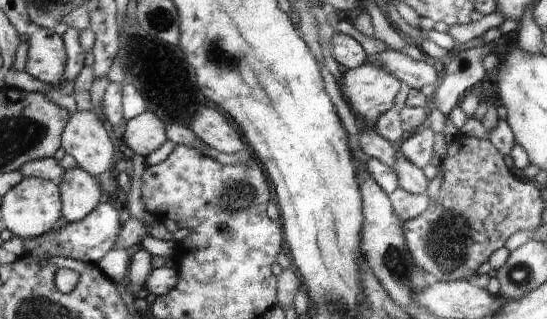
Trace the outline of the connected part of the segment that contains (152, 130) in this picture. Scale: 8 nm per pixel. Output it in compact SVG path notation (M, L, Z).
M146 111L130 119L123 138L135 155L149 156L168 140L165 124L153 112Z

